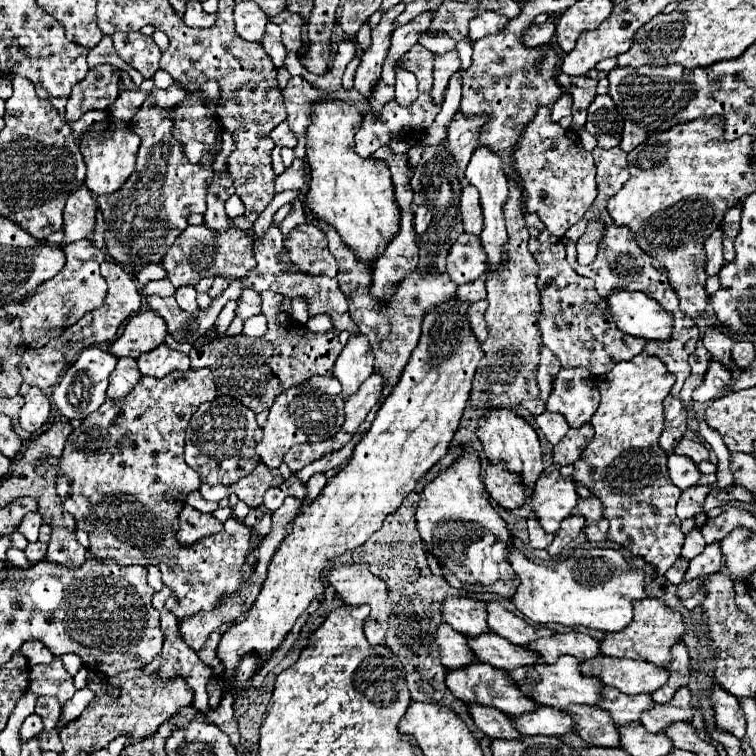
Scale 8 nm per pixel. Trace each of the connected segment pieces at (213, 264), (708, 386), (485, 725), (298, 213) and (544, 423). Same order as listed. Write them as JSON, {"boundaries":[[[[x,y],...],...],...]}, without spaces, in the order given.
{"boundaries":[[[[233,220],[231,228],[227,232],[209,232],[205,224],[201,226],[187,226],[181,236],[175,240],[173,248],[167,250],[163,262],[167,270],[167,278],[171,284],[177,288],[181,286],[197,286],[199,278],[214,278],[222,276],[233,282],[237,278],[245,278],[249,270],[255,268],[255,258],[253,258],[253,238],[247,236],[247,232],[237,230]]],[[[711,360],[701,386],[693,392],[691,398],[695,402],[715,400],[715,398],[719,398],[725,392],[725,388],[729,384],[731,384],[731,368],[727,368],[725,364],[719,364],[719,362],[713,362]]],[[[469,704],[469,714],[475,722],[475,726],[487,734],[489,738],[519,738],[521,734],[515,730],[513,722],[509,716],[505,716],[501,710],[495,708],[487,708],[481,704]]],[[[295,198],[293,204],[291,204],[289,216],[287,216],[287,218],[283,220],[283,224],[281,224],[281,232],[287,234],[287,232],[291,232],[293,228],[297,228],[297,226],[301,226],[301,224],[305,224],[305,222],[307,222],[307,220],[305,220],[305,212],[303,212],[303,208],[301,208],[301,200]]],[[[543,412],[541,416],[535,418],[535,422],[541,428],[541,432],[549,444],[557,444],[569,430],[567,420],[557,412]]]]}

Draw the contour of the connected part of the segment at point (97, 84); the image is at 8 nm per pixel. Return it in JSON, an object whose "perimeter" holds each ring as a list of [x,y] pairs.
{"perimeter":[[[111,64],[89,70],[89,74],[71,90],[65,106],[65,120],[75,122],[89,110],[107,110],[109,102],[119,96],[119,82],[121,72]]]}

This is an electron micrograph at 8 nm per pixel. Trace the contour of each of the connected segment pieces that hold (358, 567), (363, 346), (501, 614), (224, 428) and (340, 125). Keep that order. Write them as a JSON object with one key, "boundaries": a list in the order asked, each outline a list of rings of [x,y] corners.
{"boundaries":[[[[333,564],[333,568],[327,574],[327,580],[337,590],[339,598],[345,604],[349,604],[349,606],[369,604],[371,606],[371,614],[365,620],[363,630],[365,630],[369,644],[383,644],[385,632],[387,632],[387,618],[389,618],[389,596],[385,592],[385,582],[377,580],[377,576],[373,576],[369,572],[369,568],[365,568],[365,564]]],[[[361,334],[351,336],[343,352],[339,354],[333,372],[343,386],[341,396],[353,396],[353,392],[357,392],[363,380],[369,378],[369,372],[373,372],[373,352],[369,352],[369,342]]],[[[497,600],[487,604],[487,624],[489,624],[491,632],[495,632],[519,646],[529,644],[537,638],[555,634],[553,630],[549,630],[545,626],[533,626],[533,624],[525,622],[523,618],[519,618],[513,612],[509,612],[507,608],[503,608]]],[[[219,396],[211,402],[201,404],[201,408],[191,416],[187,426],[187,444],[185,444],[185,462],[201,476],[201,482],[215,486],[215,484],[233,484],[239,478],[251,474],[255,466],[261,462],[255,454],[255,444],[263,438],[263,430],[259,428],[255,414],[245,408],[237,400],[229,400],[229,396]]],[[[321,102],[313,106],[313,116],[311,124],[307,128],[307,164],[311,168],[311,182],[309,182],[309,192],[305,196],[307,208],[313,212],[313,216],[325,224],[331,224],[343,244],[353,248],[353,254],[359,262],[365,266],[373,266],[375,260],[385,252],[389,240],[393,240],[399,232],[399,206],[395,202],[395,190],[393,190],[393,180],[391,172],[385,162],[375,160],[375,158],[361,158],[355,152],[355,134],[363,122],[363,116],[345,102]]]]}

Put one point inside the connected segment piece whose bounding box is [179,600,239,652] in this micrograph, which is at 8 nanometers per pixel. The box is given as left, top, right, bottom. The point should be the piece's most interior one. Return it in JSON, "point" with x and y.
{"point":[195,630]}

